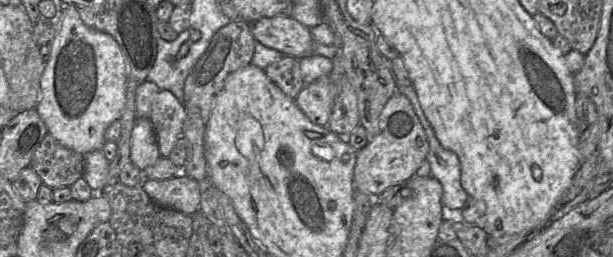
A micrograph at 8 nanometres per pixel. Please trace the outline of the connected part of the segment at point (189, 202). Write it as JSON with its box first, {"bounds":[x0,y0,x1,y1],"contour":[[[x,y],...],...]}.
{"bounds":[142,174,200,216],"contour":[[[184,174],[166,180],[143,179],[142,188],[151,200],[161,207],[189,216],[200,212],[198,181]]]}

